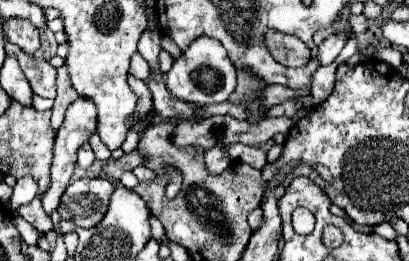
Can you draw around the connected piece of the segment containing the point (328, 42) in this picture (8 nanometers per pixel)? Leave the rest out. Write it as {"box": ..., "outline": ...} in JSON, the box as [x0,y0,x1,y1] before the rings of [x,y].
{"box":[318,32,348,66],"outline":[[[336,32],[332,36],[328,36],[320,46],[318,46],[318,60],[322,66],[330,64],[336,60],[336,56],[340,54],[340,50],[346,46],[348,42],[348,34],[346,32]]]}

